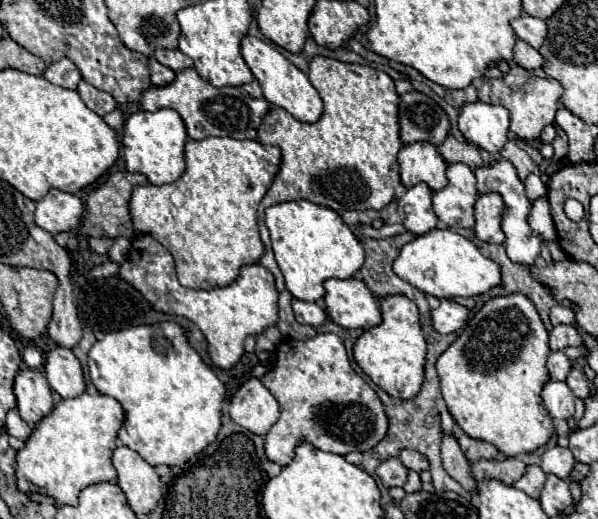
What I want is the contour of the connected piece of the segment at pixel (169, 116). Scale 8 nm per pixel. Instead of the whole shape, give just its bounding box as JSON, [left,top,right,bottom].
[121,108,187,184]

